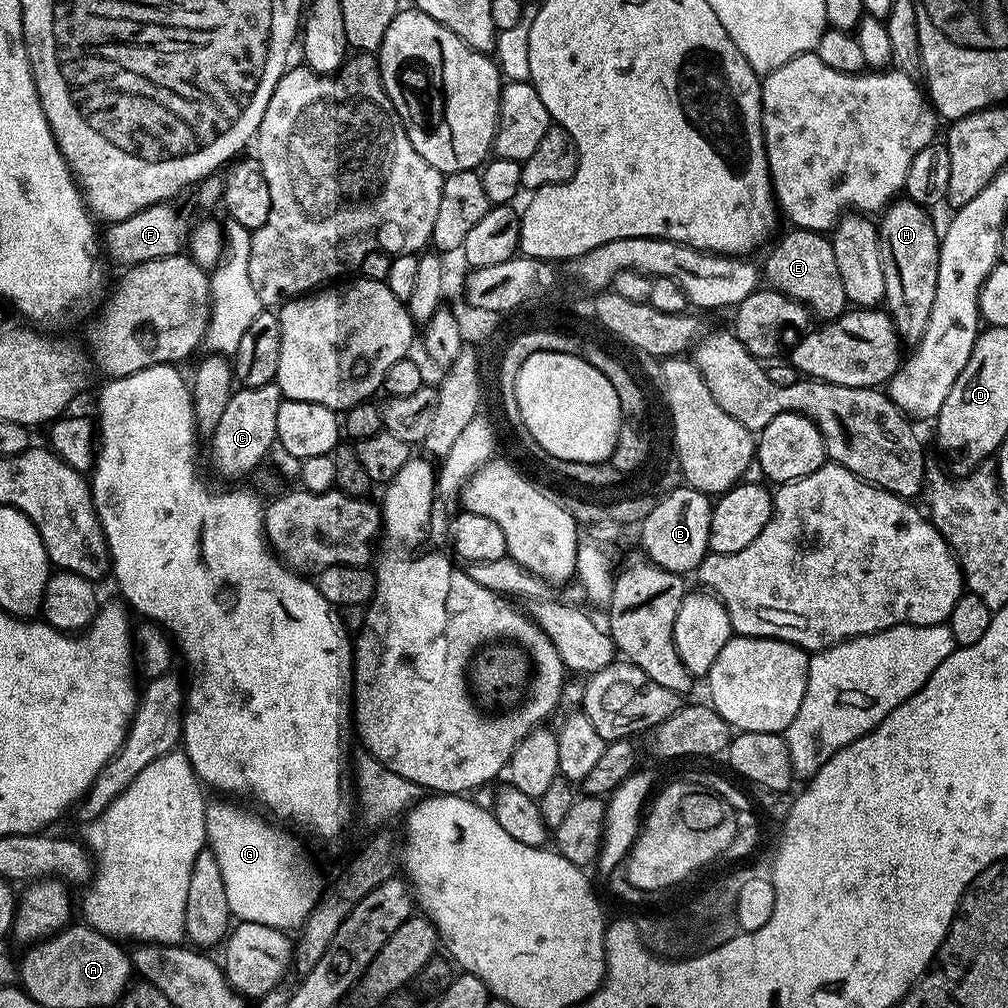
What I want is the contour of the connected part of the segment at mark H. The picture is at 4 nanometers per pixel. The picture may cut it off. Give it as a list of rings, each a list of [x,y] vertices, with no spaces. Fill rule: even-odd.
[[[897,198],[884,209],[878,220],[878,239],[884,275],[883,303],[901,341],[918,342],[922,338],[926,322],[930,322],[930,306],[934,304],[940,236],[938,228],[936,232],[931,218],[924,212],[927,211],[913,200]]]

